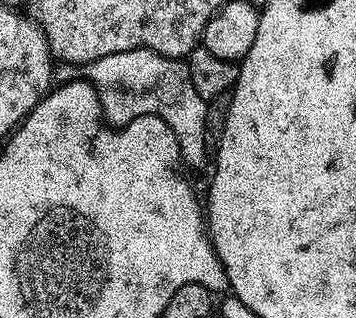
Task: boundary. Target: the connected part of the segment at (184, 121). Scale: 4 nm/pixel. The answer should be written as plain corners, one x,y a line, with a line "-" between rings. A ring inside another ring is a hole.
139,49
102,56
102,60
88,63
86,73
86,81
96,90
100,112
107,125
119,128
138,116
158,116
170,124
170,132
174,132
174,140
178,140
183,165
203,164
208,103
194,92
187,61
163,58
153,50

